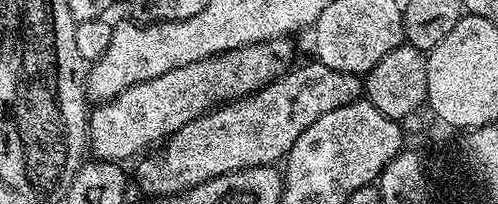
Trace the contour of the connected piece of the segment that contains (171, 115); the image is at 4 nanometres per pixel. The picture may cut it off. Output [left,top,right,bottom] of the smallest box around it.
[87,37,296,162]

